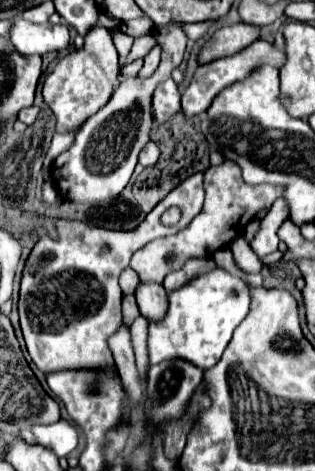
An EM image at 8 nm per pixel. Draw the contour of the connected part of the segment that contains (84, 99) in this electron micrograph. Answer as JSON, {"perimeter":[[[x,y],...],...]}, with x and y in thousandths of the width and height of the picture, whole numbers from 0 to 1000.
{"perimeter":[[[298,55],[267,76],[267,102],[197,123],[140,174],[133,204],[178,242],[178,280],[229,276],[254,268],[273,251],[305,242],[356,204],[362,178],[375,174],[375,153],[375,110],[362,102],[349,68],[324,55]]]}

